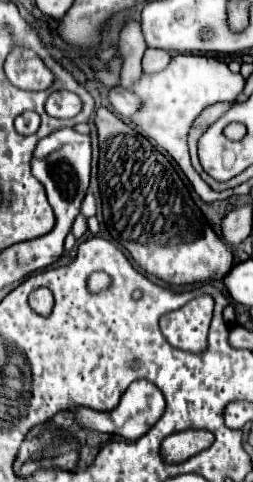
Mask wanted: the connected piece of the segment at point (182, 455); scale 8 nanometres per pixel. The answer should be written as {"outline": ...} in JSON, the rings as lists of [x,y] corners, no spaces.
{"outline":[[[180,431],[180,433],[172,433],[170,437],[164,439],[162,445],[162,457],[168,463],[180,463],[190,459],[192,455],[200,453],[202,449],[208,449],[214,441],[214,435],[210,431]]]}

